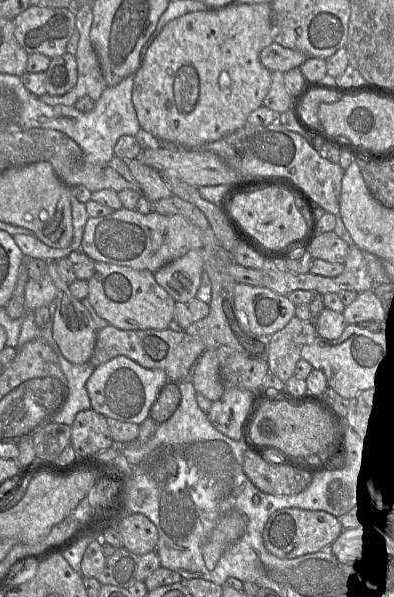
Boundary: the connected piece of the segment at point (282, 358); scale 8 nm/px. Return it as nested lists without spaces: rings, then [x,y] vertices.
[[[294,316],[284,328],[270,336],[269,372],[286,383],[294,376],[295,366],[302,358],[301,348],[311,344],[317,336],[316,327],[310,321]]]

